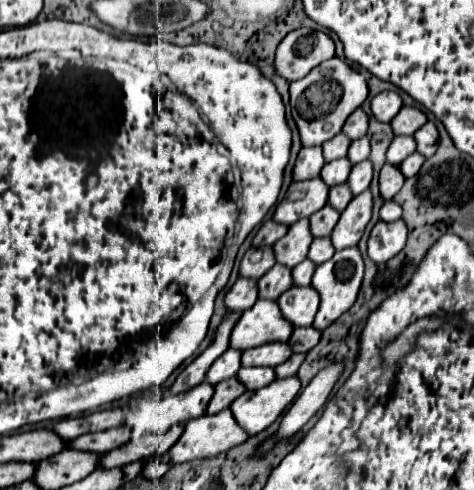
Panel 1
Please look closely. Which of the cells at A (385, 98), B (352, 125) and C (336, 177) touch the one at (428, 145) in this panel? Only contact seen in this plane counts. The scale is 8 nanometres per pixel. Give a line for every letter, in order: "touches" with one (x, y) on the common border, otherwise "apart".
A: apart
B: apart
C: apart

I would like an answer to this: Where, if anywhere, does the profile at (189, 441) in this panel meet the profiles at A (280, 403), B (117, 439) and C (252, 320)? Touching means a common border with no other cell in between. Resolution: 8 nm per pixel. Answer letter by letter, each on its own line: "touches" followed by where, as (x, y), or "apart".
A: touches (238, 421)
B: apart
C: apart

